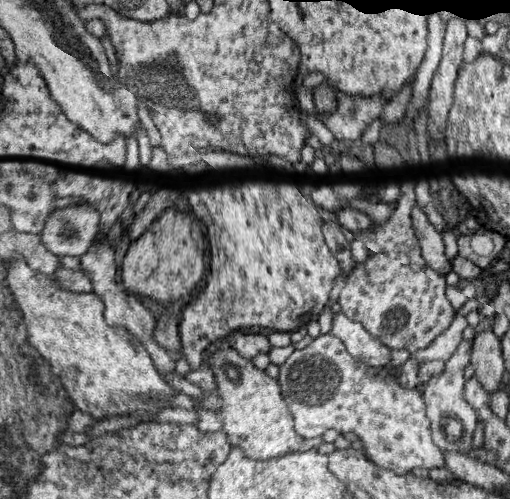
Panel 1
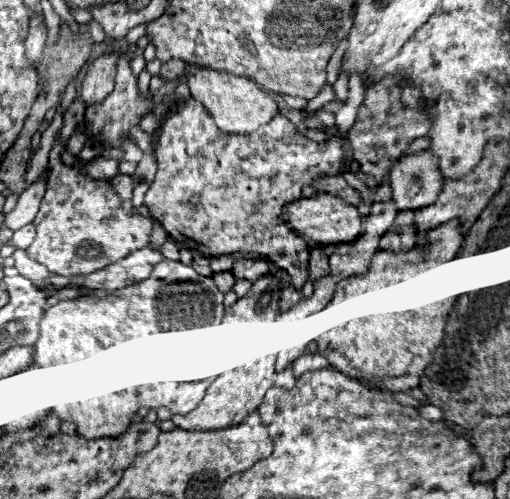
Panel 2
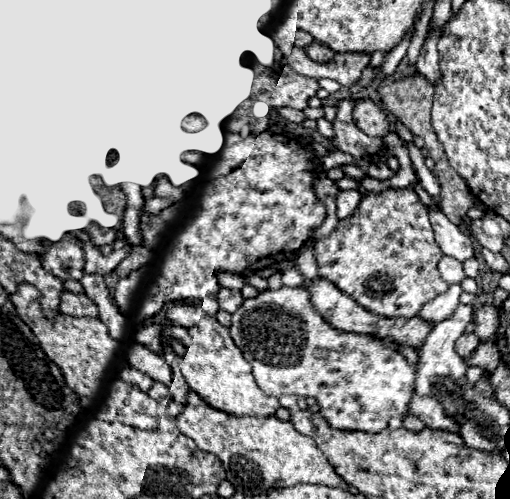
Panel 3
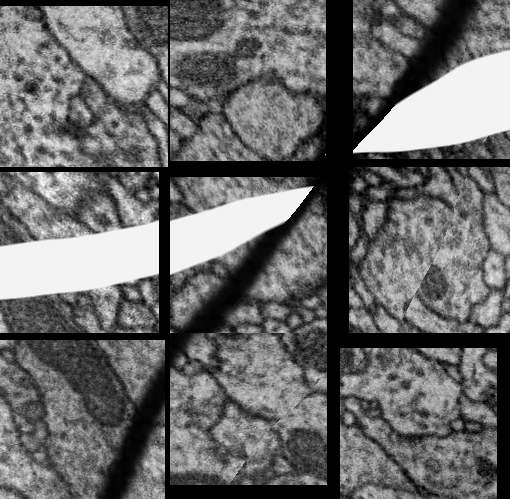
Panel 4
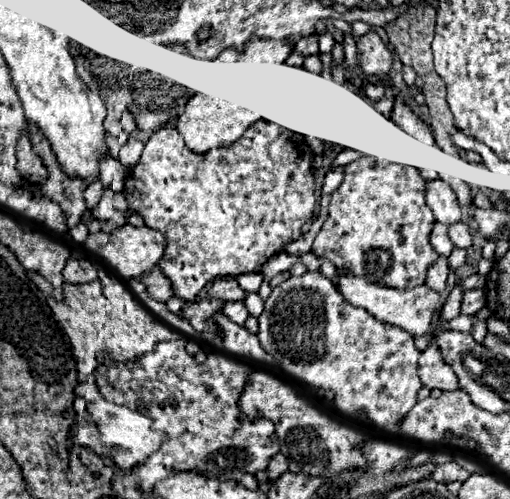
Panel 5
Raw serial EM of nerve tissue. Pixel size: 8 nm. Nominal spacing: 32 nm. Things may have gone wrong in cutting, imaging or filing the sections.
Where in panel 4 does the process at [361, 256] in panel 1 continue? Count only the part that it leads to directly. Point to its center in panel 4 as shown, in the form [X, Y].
[375, 214]

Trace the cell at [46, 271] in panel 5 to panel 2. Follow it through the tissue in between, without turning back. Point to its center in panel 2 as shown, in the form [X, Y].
[465, 201]

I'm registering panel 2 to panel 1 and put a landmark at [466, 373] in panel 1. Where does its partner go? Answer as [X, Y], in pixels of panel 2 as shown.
[7, 287]

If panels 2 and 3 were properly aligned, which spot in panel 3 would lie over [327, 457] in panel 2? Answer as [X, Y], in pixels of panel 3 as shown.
[119, 452]

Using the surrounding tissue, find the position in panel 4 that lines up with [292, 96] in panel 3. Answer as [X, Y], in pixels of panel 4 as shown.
[378, 80]

